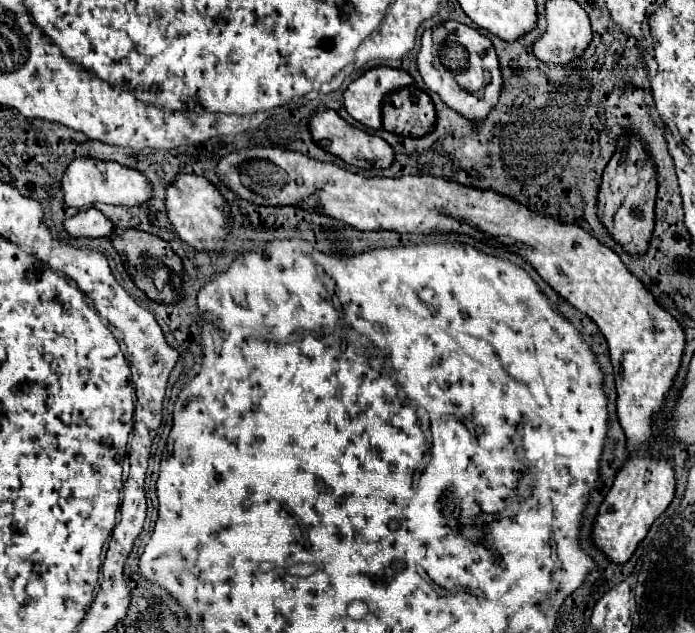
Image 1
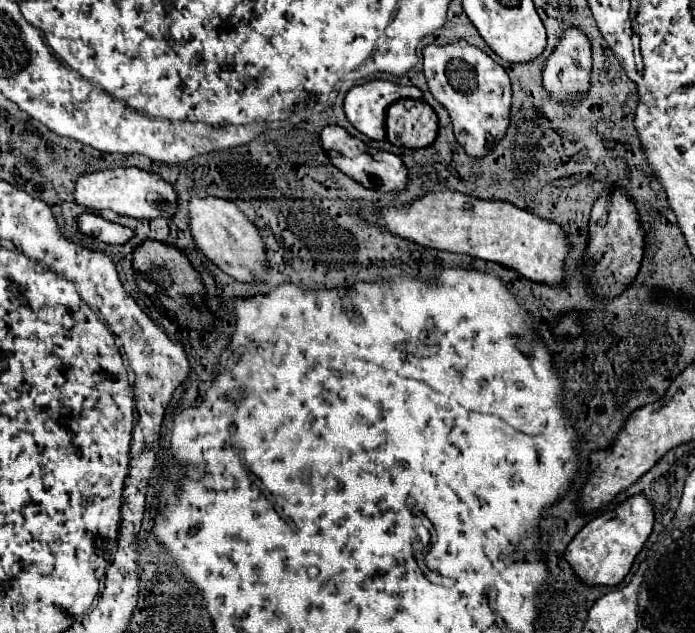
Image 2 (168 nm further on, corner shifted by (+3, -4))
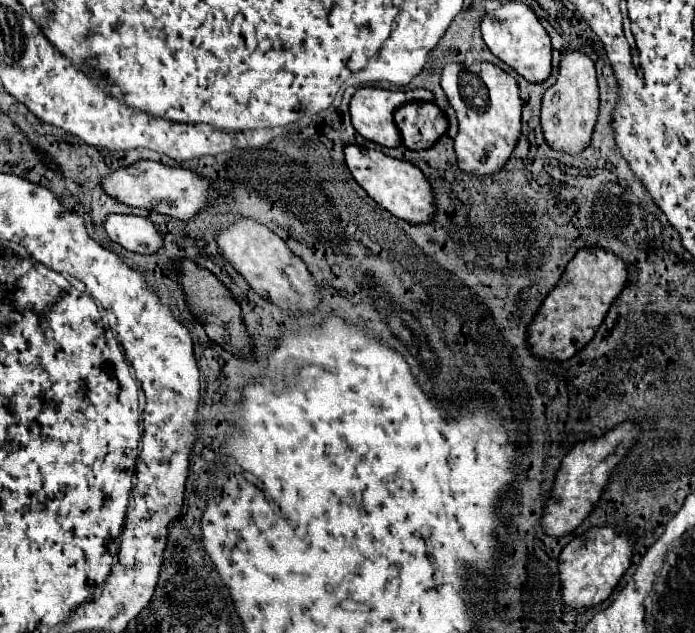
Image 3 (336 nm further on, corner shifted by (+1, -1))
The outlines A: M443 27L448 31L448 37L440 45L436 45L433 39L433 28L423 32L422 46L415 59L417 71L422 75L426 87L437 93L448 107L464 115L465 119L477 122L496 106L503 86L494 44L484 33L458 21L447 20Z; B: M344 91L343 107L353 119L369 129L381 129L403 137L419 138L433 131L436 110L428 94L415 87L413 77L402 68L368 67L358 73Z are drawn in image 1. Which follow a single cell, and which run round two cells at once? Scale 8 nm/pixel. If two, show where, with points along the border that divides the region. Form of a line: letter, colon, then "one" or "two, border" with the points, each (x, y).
A: one
B: two, border (413, 84), (391, 90), (384, 96), (380, 106), (380, 122), (382, 127)

